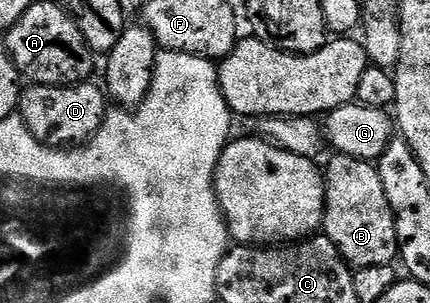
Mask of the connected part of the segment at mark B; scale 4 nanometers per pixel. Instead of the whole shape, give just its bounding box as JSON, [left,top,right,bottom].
[322,153,398,268]

